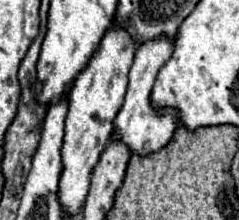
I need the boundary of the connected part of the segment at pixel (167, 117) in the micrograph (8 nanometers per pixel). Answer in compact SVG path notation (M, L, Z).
M161 34L139 46L139 50L135 54L135 62L129 72L127 96L125 96L123 108L119 110L119 114L115 118L113 138L123 140L131 152L141 154L141 156L161 150L171 140L171 136L177 128L177 114L173 114L173 110L153 110L153 104L149 102L149 90L153 88L159 68L169 60L169 54L173 54L173 38L167 34Z

